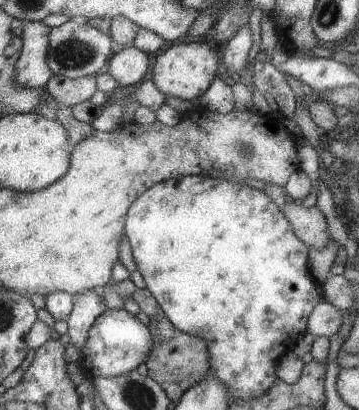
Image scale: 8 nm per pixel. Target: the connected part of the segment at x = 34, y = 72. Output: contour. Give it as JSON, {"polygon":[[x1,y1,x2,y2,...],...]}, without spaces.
{"polygon":[[21,20,24,42,21,59,17,62,16,80,26,88,46,87,55,75,50,68,50,35,52,27,39,20]]}

